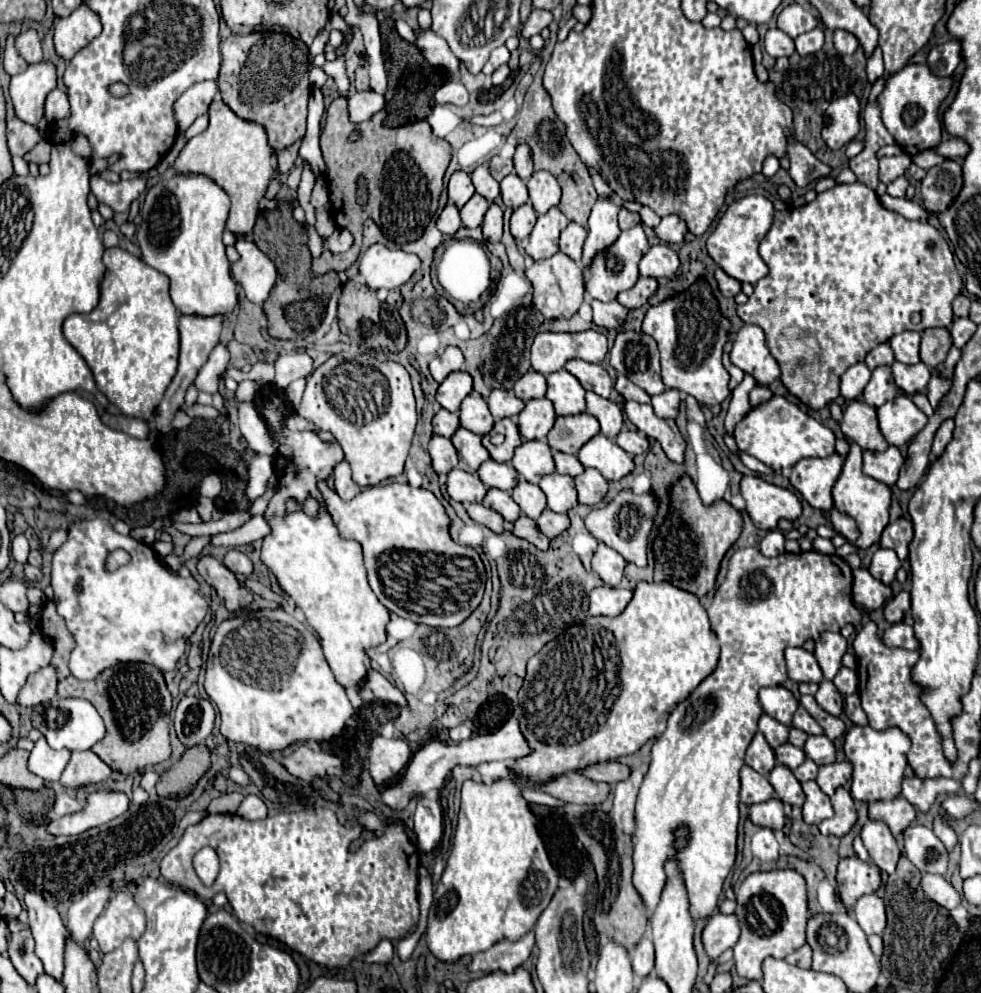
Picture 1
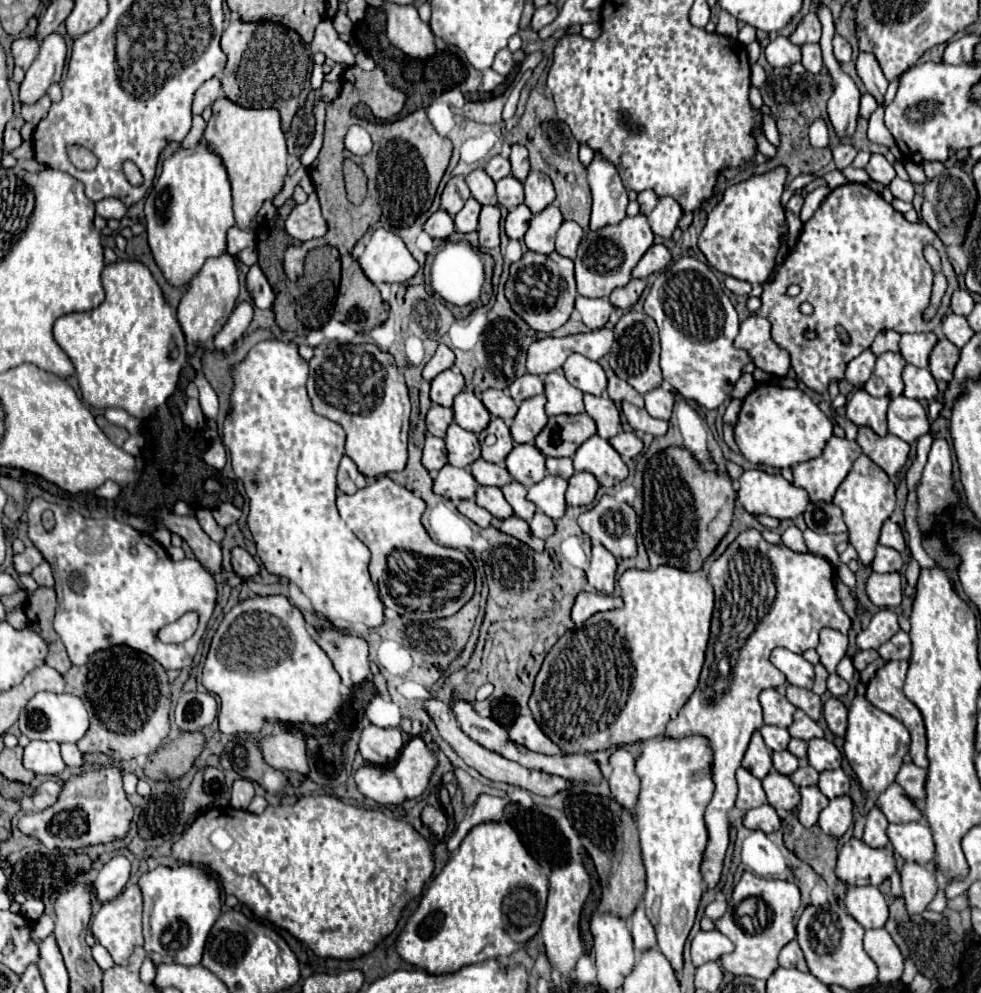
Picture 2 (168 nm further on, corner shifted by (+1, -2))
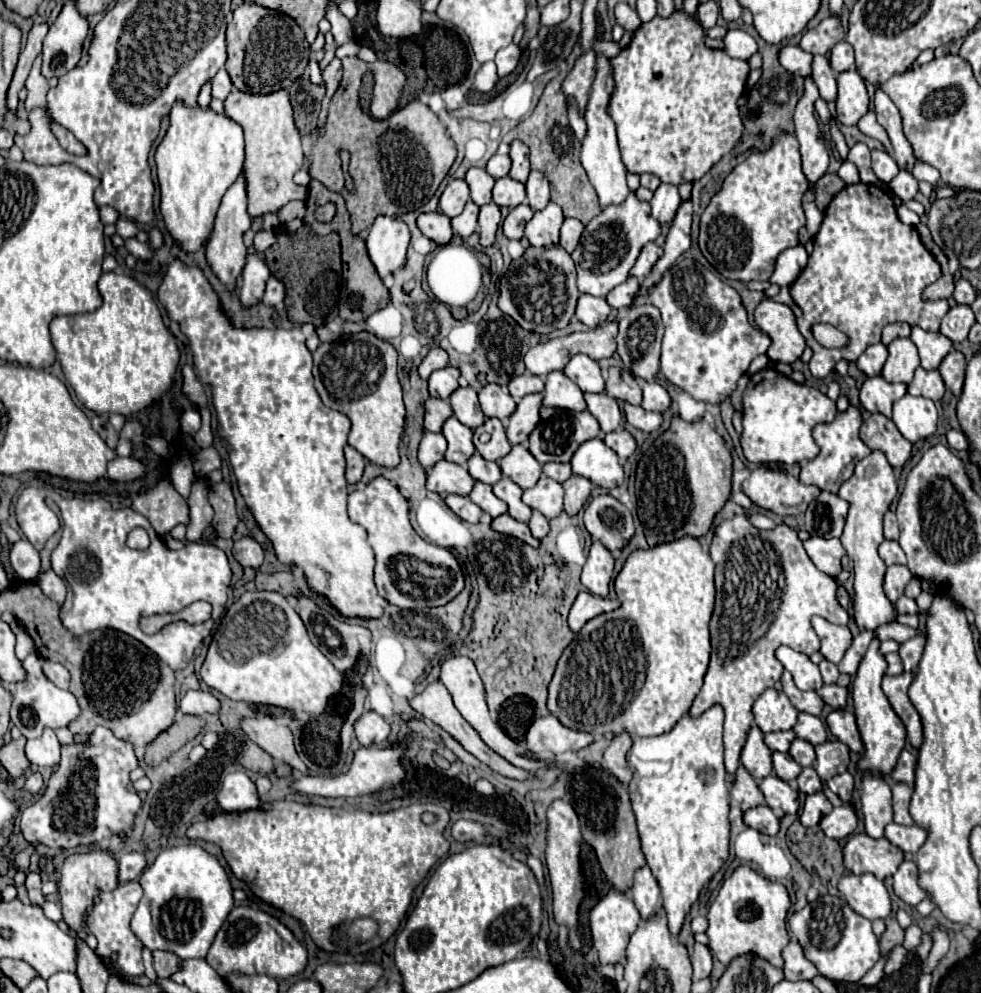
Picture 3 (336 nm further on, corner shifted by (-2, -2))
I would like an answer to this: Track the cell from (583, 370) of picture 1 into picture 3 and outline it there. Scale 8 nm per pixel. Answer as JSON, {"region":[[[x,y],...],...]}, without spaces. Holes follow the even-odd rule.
{"region":[[[576,354],[564,368],[564,374],[578,384],[582,392],[604,392],[604,378],[600,366],[586,354]]]}

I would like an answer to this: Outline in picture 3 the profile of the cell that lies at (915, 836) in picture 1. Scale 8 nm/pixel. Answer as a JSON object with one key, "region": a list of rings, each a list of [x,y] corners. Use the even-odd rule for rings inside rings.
{"region":[[[890,822],[886,826],[886,832],[884,836],[894,844],[898,846],[902,852],[908,852],[908,854],[916,854],[926,838],[928,838],[928,830],[924,830],[922,826],[918,824],[912,824],[912,826],[902,826],[902,824],[896,824],[896,822]]]}

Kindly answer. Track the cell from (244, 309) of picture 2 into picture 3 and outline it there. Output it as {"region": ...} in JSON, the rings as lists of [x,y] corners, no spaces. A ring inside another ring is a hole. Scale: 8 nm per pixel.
{"region":[[[250,254],[246,258],[246,266],[242,270],[242,286],[240,286],[240,302],[244,308],[252,308],[264,296],[264,284],[270,276],[268,266],[262,256]]]}

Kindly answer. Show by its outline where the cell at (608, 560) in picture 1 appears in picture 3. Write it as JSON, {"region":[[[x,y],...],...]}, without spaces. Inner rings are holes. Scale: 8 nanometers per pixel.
{"region":[[[594,542],[588,554],[588,560],[584,564],[582,570],[582,584],[592,592],[598,594],[602,598],[608,596],[608,586],[612,580],[612,572],[614,572],[614,558],[612,554],[602,548],[602,544]]]}

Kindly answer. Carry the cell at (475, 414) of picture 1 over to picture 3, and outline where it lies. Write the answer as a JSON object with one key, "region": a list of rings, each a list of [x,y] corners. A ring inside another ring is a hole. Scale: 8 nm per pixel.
{"region":[[[468,386],[468,388],[458,388],[450,396],[450,404],[454,410],[454,416],[468,428],[476,430],[478,426],[484,424],[486,416],[478,404],[478,394]]]}

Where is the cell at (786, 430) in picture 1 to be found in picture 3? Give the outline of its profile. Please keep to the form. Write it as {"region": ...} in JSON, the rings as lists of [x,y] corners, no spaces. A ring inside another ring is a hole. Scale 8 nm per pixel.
{"region":[[[766,368],[750,376],[750,382],[744,390],[744,432],[742,432],[742,450],[748,462],[766,464],[798,464],[818,456],[820,448],[812,436],[814,426],[830,424],[836,418],[836,402],[816,388],[796,384],[790,378],[778,374],[774,368]]]}

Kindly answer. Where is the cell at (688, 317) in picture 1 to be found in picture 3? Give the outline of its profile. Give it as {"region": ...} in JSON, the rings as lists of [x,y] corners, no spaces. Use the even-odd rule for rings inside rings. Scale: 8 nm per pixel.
{"region":[[[692,258],[678,260],[662,280],[652,288],[650,302],[662,312],[662,322],[666,326],[664,340],[662,340],[662,364],[660,372],[678,388],[688,392],[694,400],[702,400],[708,404],[720,404],[726,396],[730,396],[736,388],[738,378],[748,370],[750,362],[764,354],[770,346],[770,338],[754,328],[748,322],[746,310],[738,292],[722,282],[714,272],[704,268],[700,262]]]}

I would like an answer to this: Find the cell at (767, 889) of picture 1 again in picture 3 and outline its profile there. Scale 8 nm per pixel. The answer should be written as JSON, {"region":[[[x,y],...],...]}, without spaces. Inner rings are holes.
{"region":[[[738,866],[730,878],[724,880],[714,904],[708,910],[708,946],[712,954],[726,966],[734,958],[744,954],[756,954],[764,960],[768,960],[772,966],[782,968],[782,948],[788,944],[790,936],[786,930],[786,914],[790,910],[790,894],[784,884],[770,882],[756,874],[750,866]],[[746,906],[756,906],[758,914],[750,920],[740,918],[740,910]]]}

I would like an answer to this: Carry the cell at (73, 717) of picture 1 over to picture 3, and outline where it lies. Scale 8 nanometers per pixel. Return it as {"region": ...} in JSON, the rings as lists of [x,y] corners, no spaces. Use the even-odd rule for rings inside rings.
{"region":[[[32,652],[26,660],[24,660],[24,668],[28,672],[28,678],[22,684],[14,684],[14,704],[12,704],[12,722],[14,726],[26,736],[26,738],[38,738],[42,736],[44,728],[64,728],[70,726],[78,716],[80,716],[80,706],[76,696],[70,690],[62,690],[56,688],[54,684],[50,684],[50,680],[46,680],[42,676],[42,662],[44,658],[36,652]]]}

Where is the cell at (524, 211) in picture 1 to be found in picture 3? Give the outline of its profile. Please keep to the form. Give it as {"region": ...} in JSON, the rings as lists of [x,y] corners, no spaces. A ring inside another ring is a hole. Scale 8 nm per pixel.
{"region":[[[520,204],[518,208],[510,210],[510,214],[506,216],[504,226],[502,226],[504,234],[508,238],[512,238],[512,240],[520,240],[524,236],[524,226],[528,224],[528,220],[532,216],[534,216],[534,212],[532,212],[532,208],[528,204]]]}

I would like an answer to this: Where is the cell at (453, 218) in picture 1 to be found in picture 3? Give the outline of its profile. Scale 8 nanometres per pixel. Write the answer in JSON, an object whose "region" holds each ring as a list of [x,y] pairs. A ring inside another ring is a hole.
{"region":[[[434,210],[430,214],[420,214],[418,216],[418,228],[422,230],[424,236],[428,236],[430,240],[434,240],[440,246],[448,244],[452,238],[450,218],[440,210]]]}

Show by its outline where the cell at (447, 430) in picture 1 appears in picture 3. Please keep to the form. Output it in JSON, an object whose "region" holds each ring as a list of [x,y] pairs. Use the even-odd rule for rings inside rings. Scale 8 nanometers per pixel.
{"region":[[[430,398],[426,402],[426,416],[424,416],[424,430],[428,432],[442,432],[444,422],[452,416],[452,406],[448,400]]]}

